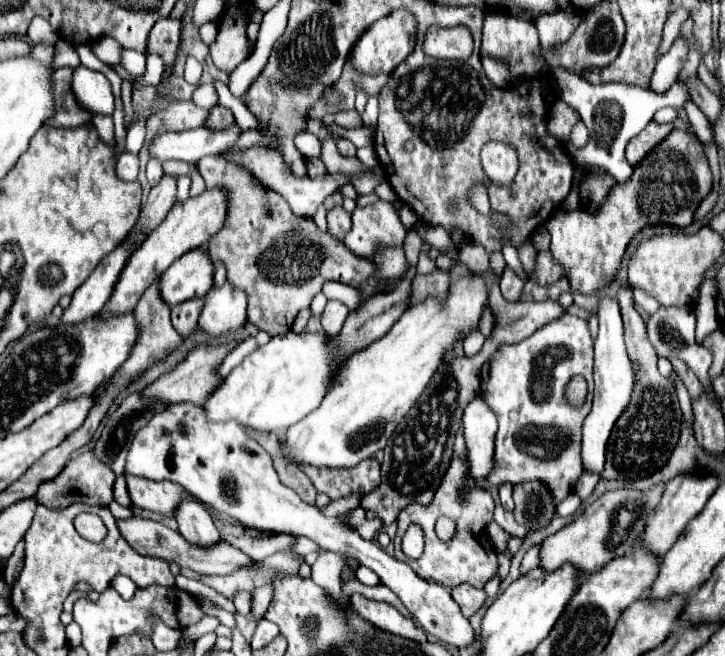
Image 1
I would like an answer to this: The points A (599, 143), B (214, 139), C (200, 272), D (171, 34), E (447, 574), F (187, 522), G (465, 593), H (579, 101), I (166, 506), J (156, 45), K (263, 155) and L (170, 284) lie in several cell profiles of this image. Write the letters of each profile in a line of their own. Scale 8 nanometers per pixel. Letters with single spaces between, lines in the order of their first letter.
A H
B
C L
D J
E
F
G
I
K

